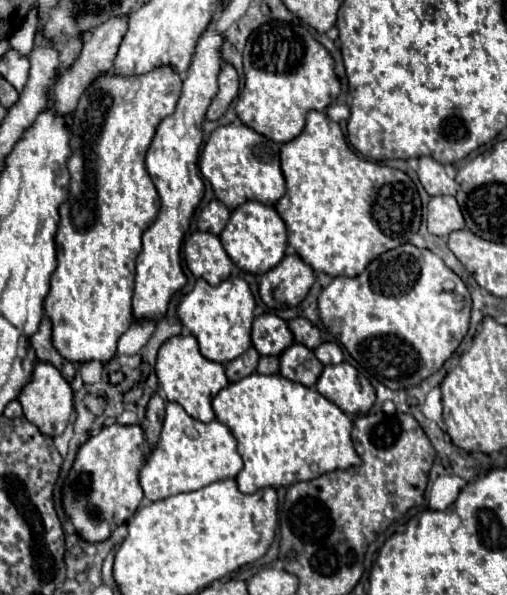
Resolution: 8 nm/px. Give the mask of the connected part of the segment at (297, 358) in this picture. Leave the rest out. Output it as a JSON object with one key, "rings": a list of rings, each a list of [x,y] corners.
{"rings":[[[291,344],[281,356],[279,356],[279,374],[287,380],[299,382],[303,386],[315,386],[323,364],[315,358],[313,350],[305,348],[303,344]]]}

